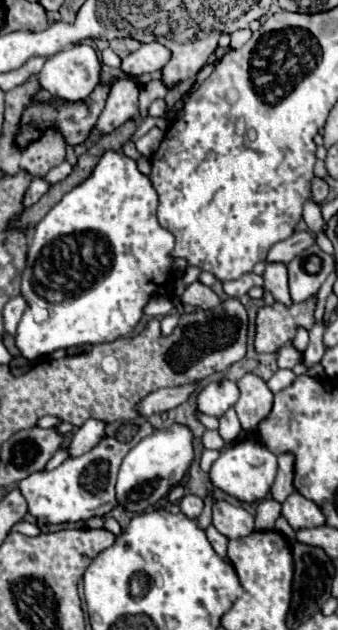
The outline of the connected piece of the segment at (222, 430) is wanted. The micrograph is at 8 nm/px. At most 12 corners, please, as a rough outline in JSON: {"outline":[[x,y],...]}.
{"outline":[[235,410],[219,418],[219,434],[227,446],[241,436]]}

